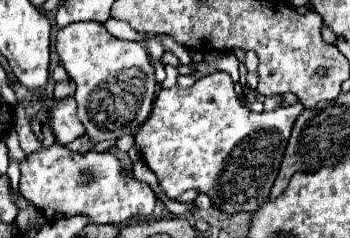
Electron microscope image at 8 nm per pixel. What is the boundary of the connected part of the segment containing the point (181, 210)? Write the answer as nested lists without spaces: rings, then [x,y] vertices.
[[[169,200],[165,202],[165,206],[169,208],[169,212],[173,212],[175,216],[187,216],[193,210],[193,202],[177,202],[177,200]]]

